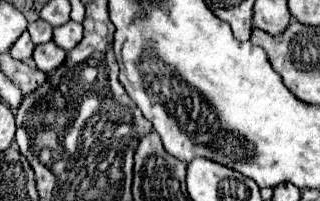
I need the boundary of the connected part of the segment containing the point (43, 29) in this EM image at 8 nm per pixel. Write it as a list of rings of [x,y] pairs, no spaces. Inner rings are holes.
[[[37,20],[37,22],[33,22],[33,24],[29,24],[27,26],[27,30],[29,30],[29,34],[31,34],[31,40],[33,40],[33,44],[43,44],[43,42],[49,42],[51,40],[51,32],[53,32],[53,28],[47,24],[47,22],[43,22],[43,20]]]

